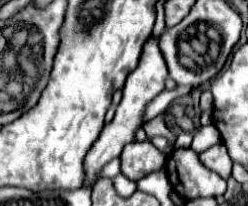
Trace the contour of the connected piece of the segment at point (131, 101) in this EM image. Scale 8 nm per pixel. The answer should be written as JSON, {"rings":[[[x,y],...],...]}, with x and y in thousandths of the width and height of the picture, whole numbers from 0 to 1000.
{"rings":[[[601,184],[585,233],[577,233],[577,262],[569,262],[569,291],[560,291],[560,320],[512,369],[512,398],[504,398],[504,427],[496,427],[496,485],[488,505],[472,515],[472,544],[464,544],[464,573],[423,602],[407,660],[391,670],[383,709],[367,718],[367,738],[351,748],[351,777],[343,777],[343,903],[359,883],[383,874],[391,835],[456,767],[472,767],[496,728],[504,699],[536,689],[536,650],[544,631],[569,612],[569,573],[577,573],[577,544],[585,544],[585,515],[601,485],[617,485],[641,447],[665,437],[665,379],[673,379],[673,320],[665,320],[665,291],[649,272],[649,243],[633,223],[633,194],[625,184]]]}

